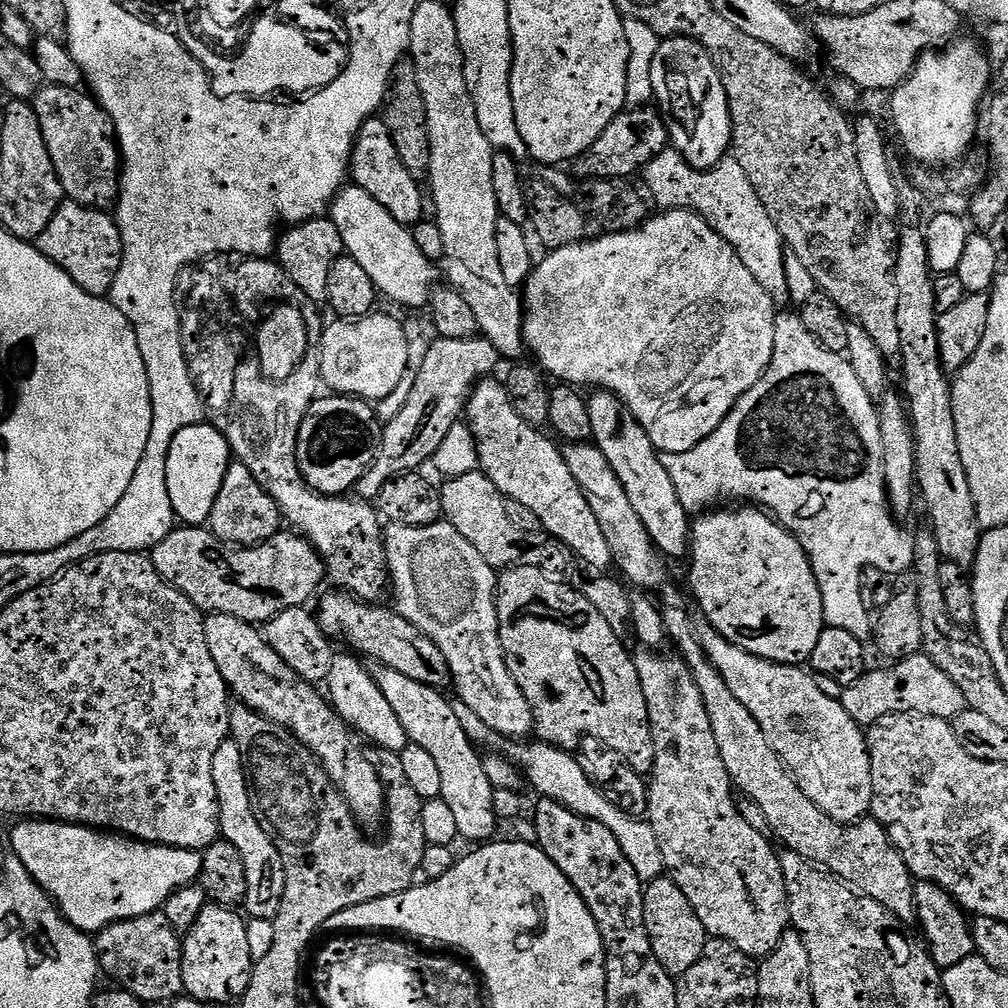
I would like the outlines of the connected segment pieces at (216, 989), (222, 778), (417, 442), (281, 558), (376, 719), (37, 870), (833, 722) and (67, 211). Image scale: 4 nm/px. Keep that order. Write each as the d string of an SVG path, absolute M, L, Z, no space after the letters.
M209 902L202 910L202 914L198 914L198 922L194 922L191 930L182 937L184 992L193 1000L201 1000L209 1006L216 1006L216 1004L228 1004L231 1000L239 1001L246 994L248 983L252 977L253 960L250 956L245 917L243 915L240 917L236 912L239 911L222 904Z
M229 738L218 746L218 754L214 754L214 790L218 790L218 806L220 807L220 836L228 840L238 854L242 854L242 866L246 866L246 898L243 907L248 908L247 915L254 919L275 920L278 910L282 906L284 897L284 863L278 846L273 844L272 836L260 824L256 817L256 807L252 805L252 790L250 787L250 773L244 769L244 752Z
M479 335L470 338L446 338L445 340L436 338L433 341L420 360L420 369L417 372L415 369L412 376L410 398L406 398L406 406L402 406L398 414L394 414L394 418L390 418L383 425L378 454L368 473L356 483L354 492L361 500L375 501L376 497L382 494L382 488L386 486L386 482L390 482L390 478L398 478L407 472L423 469L423 464L427 460L429 463L435 457L438 446L446 442L446 434L450 434L450 430L454 430L454 426L461 423L468 407L468 399L472 397L472 389L481 380L491 377L495 373L492 371L495 370L496 363L500 364L502 360L498 350Z
M177 526L152 549L150 559L163 580L186 594L186 598L190 598L190 602L194 602L194 606L201 612L228 614L255 626L267 624L269 620L282 614L282 610L305 607L309 603L307 600L321 591L320 583L325 583L326 580L326 569L320 551L308 541L307 536L301 536L292 530L281 530L261 544L233 546L225 544L221 537L215 536L207 527Z
M336 654L332 657L330 674L326 681L328 700L345 723L361 737L364 735L366 739L373 740L385 753L403 752L410 741L402 722L398 722L398 714L390 710L390 702L386 702L382 690L378 690L371 671L367 667L364 669L355 655L347 655Z
M24 818L12 832L15 857L56 901L72 925L89 934L100 932L114 922L138 918L142 914L163 909L165 902L180 888L199 881L203 855L191 848L171 848L165 844L145 844L108 830L86 828L82 824L64 824L61 820Z
M695 623L696 636L734 696L752 714L799 788L839 824L865 819L873 800L873 772L867 735L837 697L826 694L807 669L760 659L720 635L711 623Z
M65 199L54 218L50 218L50 226L38 234L34 247L70 274L70 278L74 278L74 282L91 296L107 297L114 286L114 278L118 278L118 270L122 270L124 247L115 219L107 211L87 208L85 204L70 199Z

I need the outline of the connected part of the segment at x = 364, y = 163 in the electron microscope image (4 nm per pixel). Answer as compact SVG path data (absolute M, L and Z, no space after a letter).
M372 117L363 124L356 138L356 145L352 148L350 164L354 169L355 185L366 190L371 197L382 203L382 206L394 215L396 221L402 222L404 227L413 227L423 219L426 198L425 195L424 198L422 196L421 185L406 170L406 166L402 165L398 150L395 149L394 142L390 138L389 128L381 117Z

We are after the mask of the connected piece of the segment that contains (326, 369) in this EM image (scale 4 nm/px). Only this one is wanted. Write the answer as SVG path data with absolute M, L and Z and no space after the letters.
M369 314L359 318L336 318L333 324L325 327L322 337L322 351L320 354L320 379L325 389L342 396L356 396L360 400L378 402L394 390L402 382L404 376L409 375L408 369L408 336L404 328L392 316L376 316Z

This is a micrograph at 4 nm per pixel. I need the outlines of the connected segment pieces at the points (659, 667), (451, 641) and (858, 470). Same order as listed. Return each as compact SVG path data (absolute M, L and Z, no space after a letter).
M664 650L640 651L635 653L634 659L642 682L642 694L646 694L652 744L656 747L646 820L657 835L658 846L662 846L667 875L679 886L682 894L690 898L690 906L694 906L709 937L730 942L753 958L768 956L790 928L786 882L777 849L772 849L768 845L769 837L754 830L738 810L726 762L722 762L718 742L714 742L714 726L710 726L710 714L706 712L702 690L683 655L667 656Z
M447 522L431 524L425 528L388 524L384 528L384 553L388 559L390 592L396 595L395 611L418 626L418 630L422 630L422 634L426 634L434 646L442 650L450 666L458 700L474 710L494 734L508 736L504 738L531 737L536 719L530 702L526 702L518 682L506 666L500 641L496 609L497 569L491 568L486 558L482 558L482 554L478 554L478 550L474 550L474 546L470 546L470 542L466 542L466 538L462 538L462 534L458 534L458 530L454 530L454 526Z
M781 311L777 315L770 366L759 382L738 398L734 410L726 414L718 430L698 442L694 450L667 454L663 461L689 514L700 514L725 502L755 502L775 516L788 532L800 539L810 558L822 594L825 625L847 630L865 642L873 639L874 616L864 605L860 575L868 567L877 568L891 578L907 573L916 557L916 538L898 523L888 507L877 401L862 386L850 362L841 353L821 346L800 315L795 311Z

